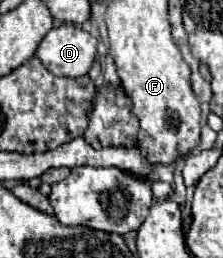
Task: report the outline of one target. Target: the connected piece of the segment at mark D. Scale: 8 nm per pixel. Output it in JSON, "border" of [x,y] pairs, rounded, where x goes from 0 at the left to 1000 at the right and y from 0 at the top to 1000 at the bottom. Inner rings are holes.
{"border":[[[350,97],[233,105],[179,159],[161,221],[197,260],[278,298],[368,298],[430,229],[430,151]]]}

